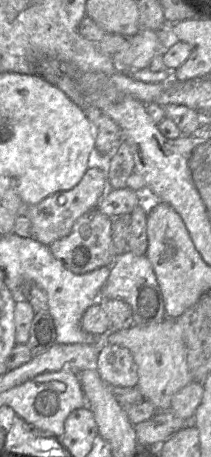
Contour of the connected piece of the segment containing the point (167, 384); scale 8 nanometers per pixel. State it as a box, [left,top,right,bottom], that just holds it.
[105,316,192,411]

